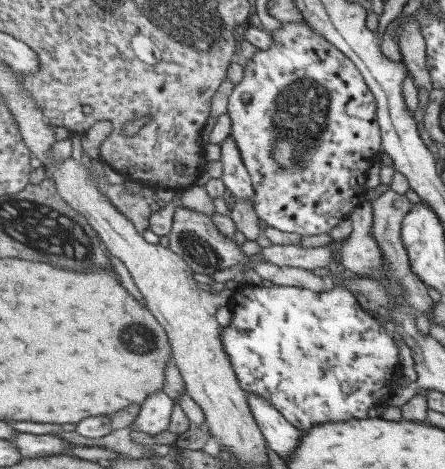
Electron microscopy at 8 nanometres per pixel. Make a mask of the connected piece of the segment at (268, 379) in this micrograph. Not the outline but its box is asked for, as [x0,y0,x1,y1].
[220,284,400,431]

